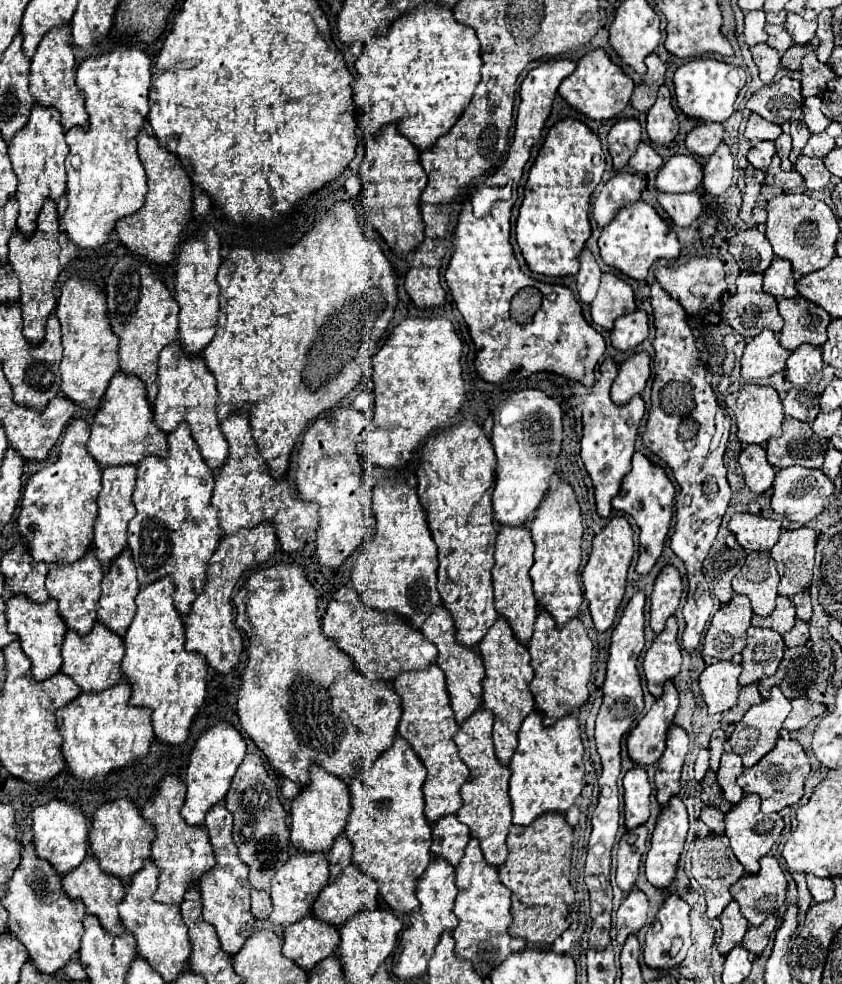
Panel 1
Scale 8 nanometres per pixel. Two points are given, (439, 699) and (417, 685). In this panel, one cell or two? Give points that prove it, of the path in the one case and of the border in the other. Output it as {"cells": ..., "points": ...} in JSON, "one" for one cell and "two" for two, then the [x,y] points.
{"cells":"one","points":[[440,697],[425,679]]}

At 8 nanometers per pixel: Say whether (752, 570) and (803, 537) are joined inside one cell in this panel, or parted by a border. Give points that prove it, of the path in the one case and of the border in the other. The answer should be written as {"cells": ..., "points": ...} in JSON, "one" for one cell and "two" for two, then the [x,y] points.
{"cells":"two","points":[[770,552],[771,557],[773,557],[773,559],[776,561],[776,568],[779,572],[780,577],[778,595]]}

